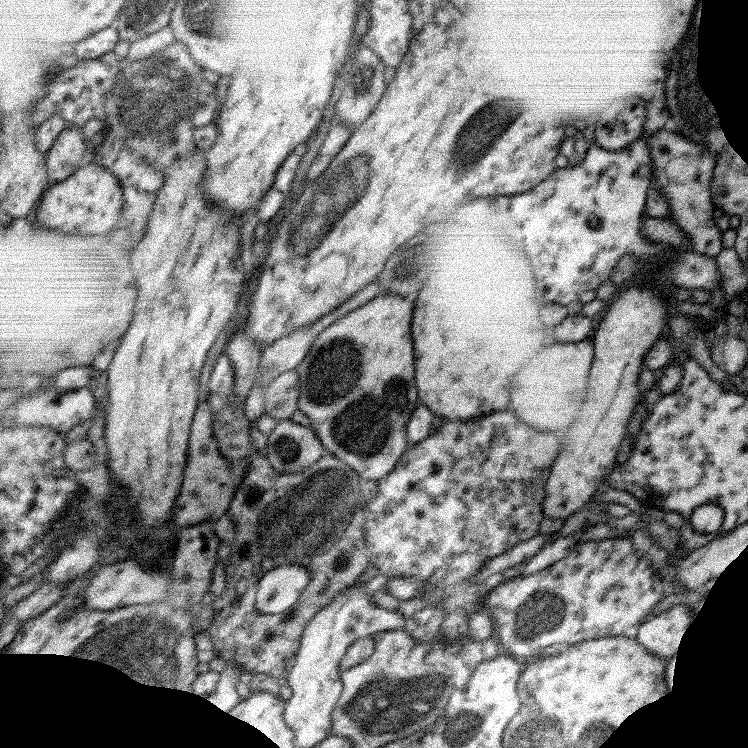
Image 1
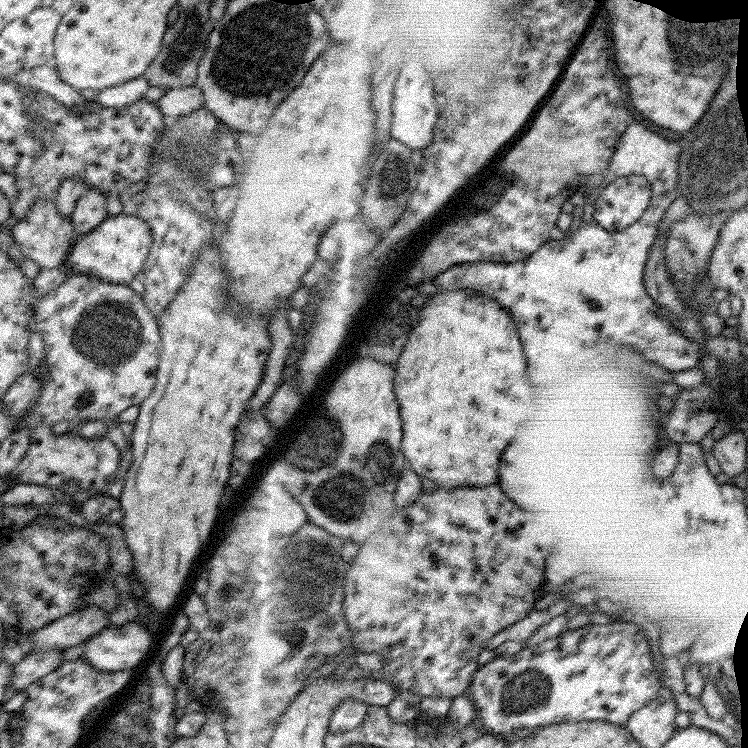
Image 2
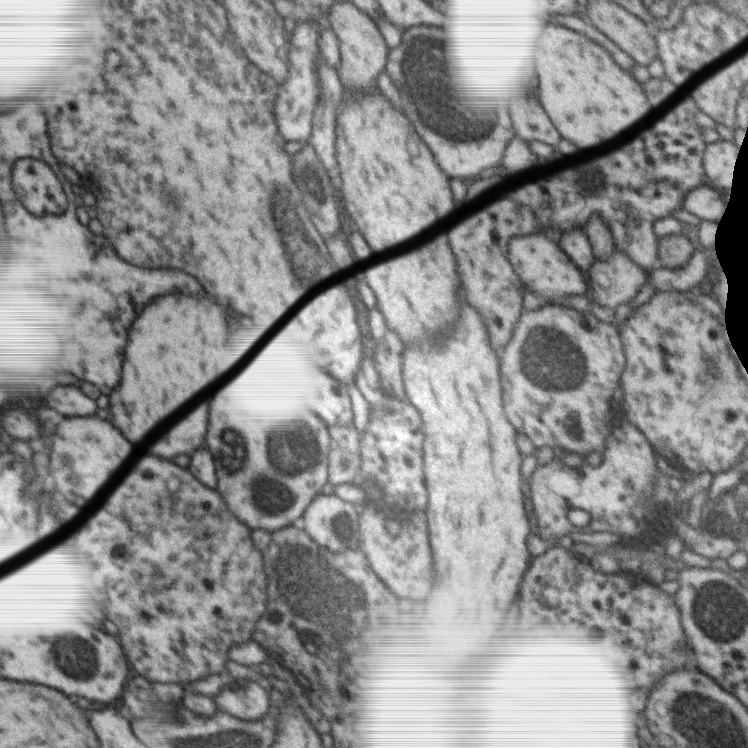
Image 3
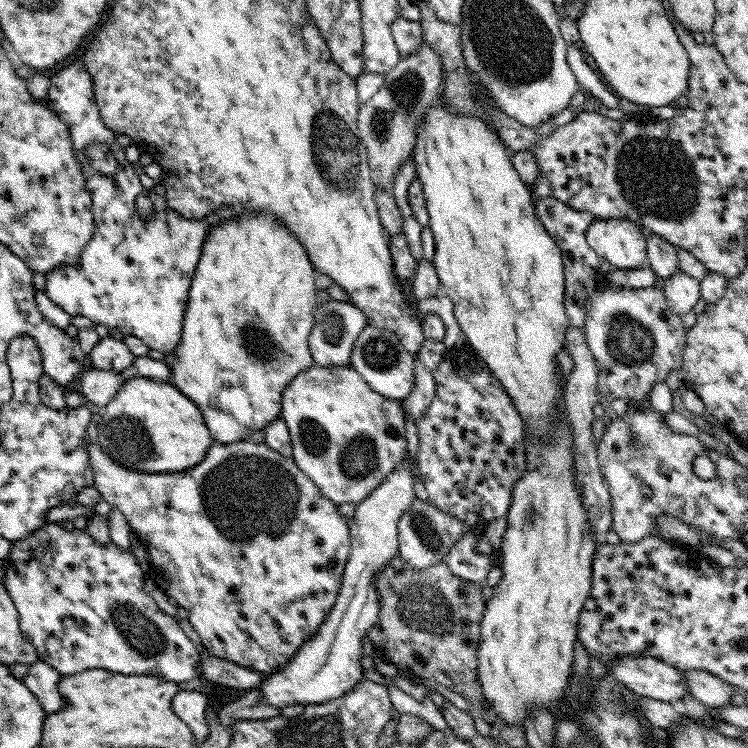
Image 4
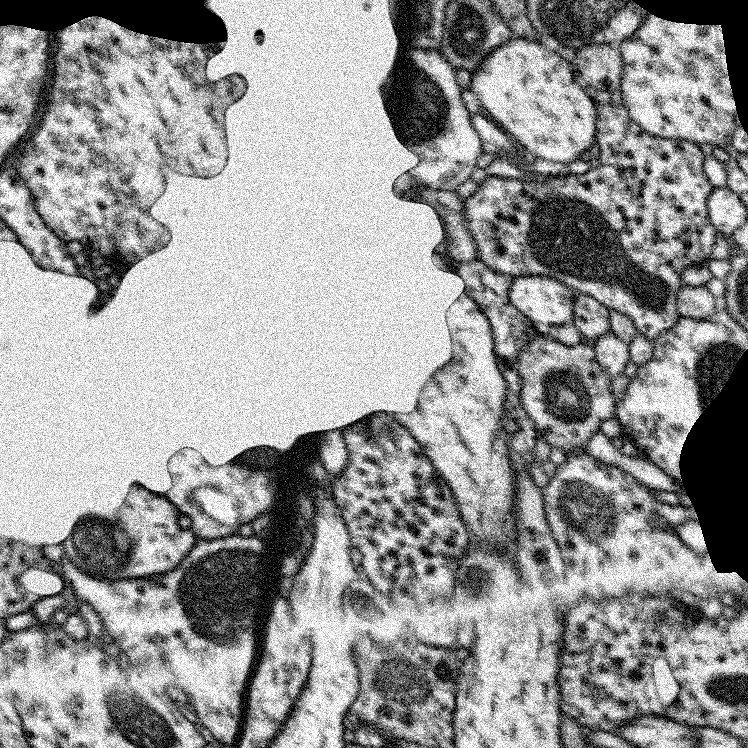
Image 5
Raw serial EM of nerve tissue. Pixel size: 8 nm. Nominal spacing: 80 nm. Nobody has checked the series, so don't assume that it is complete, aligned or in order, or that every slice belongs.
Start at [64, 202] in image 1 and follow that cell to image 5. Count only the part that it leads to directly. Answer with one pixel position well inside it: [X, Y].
[545, 300]

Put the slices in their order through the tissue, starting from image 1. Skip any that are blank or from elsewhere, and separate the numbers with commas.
1, 2, 3, 4, 5

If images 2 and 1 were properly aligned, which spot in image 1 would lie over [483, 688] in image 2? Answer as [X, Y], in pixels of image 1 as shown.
[498, 610]

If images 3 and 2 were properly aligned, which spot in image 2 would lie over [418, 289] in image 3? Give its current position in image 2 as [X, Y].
[251, 284]

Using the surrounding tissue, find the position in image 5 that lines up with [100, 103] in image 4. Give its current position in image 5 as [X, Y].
[47, 211]

